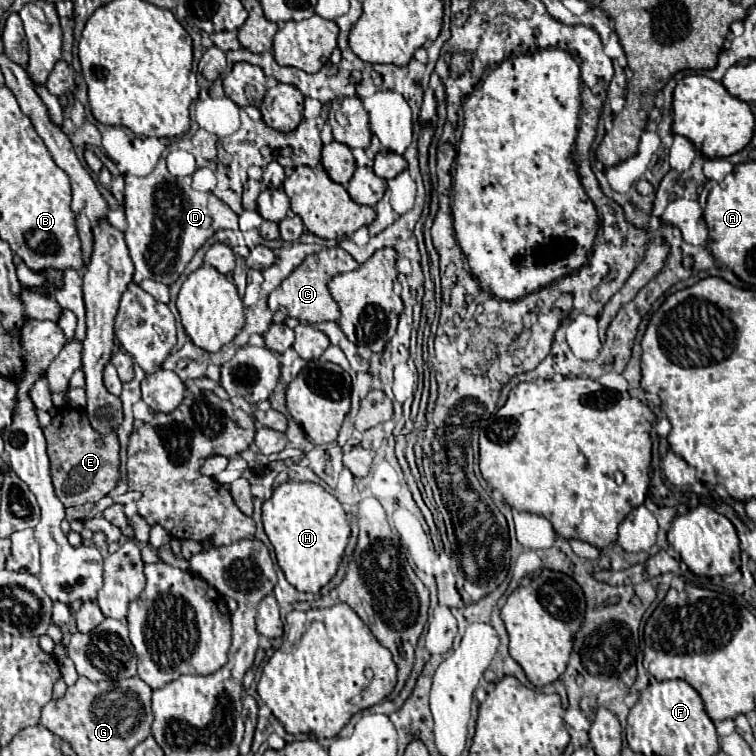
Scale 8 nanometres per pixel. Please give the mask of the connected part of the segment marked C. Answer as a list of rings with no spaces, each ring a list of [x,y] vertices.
[[[340,247],[322,249],[318,253],[312,253],[270,293],[268,307],[270,307],[270,311],[282,311],[282,313],[286,313],[286,315],[290,315],[302,323],[338,321],[340,309],[328,291],[328,281],[334,275],[338,275],[342,271],[352,271],[356,267],[358,267],[358,263],[352,259],[352,255]]]

